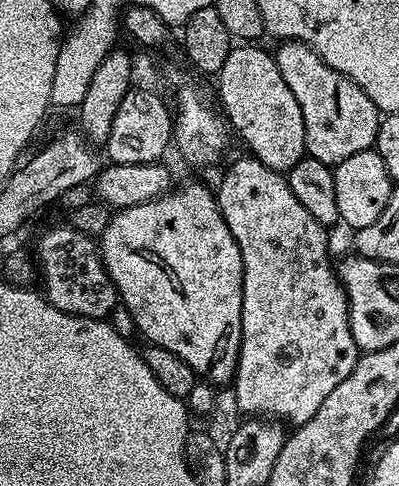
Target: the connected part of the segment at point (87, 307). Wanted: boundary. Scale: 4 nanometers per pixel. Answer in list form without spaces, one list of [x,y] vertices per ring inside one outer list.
[[[73,226],[51,227],[40,237],[37,271],[40,276],[43,274],[43,298],[61,309],[61,313],[106,320],[119,303],[119,295],[99,254],[98,242]]]

